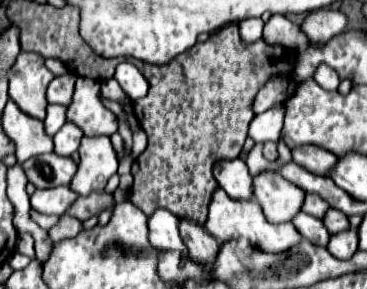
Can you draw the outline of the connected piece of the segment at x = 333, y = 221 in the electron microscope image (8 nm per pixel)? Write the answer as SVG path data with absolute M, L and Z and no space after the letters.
M333 207L329 209L329 213L325 213L323 223L325 223L325 227L327 227L329 233L341 233L341 231L349 229L349 221L347 221L345 213L341 213L341 211L333 209Z

